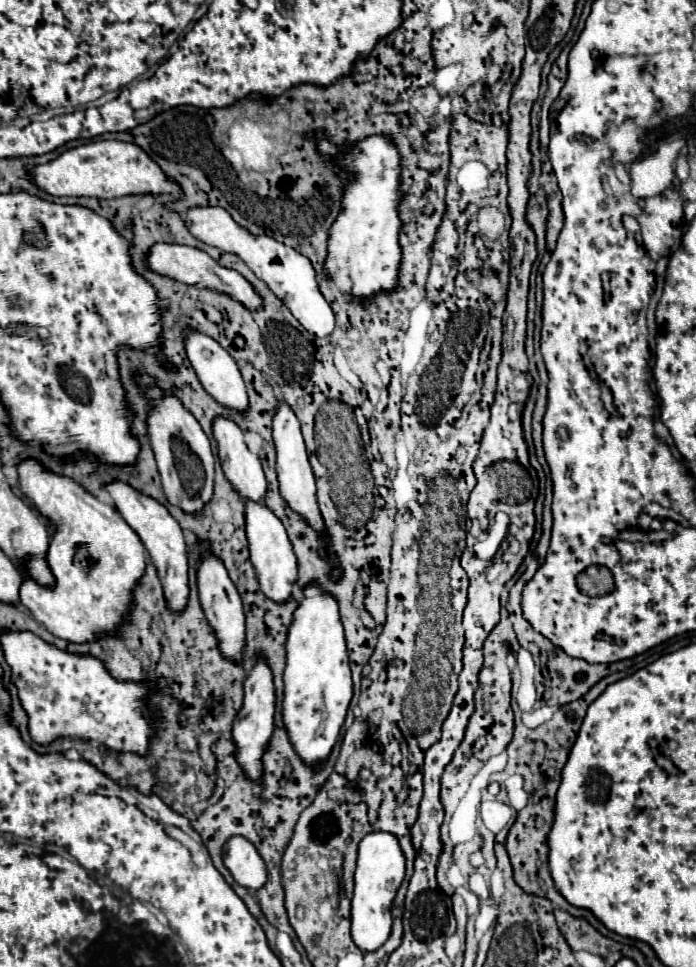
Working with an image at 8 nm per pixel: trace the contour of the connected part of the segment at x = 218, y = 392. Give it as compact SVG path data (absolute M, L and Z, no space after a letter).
M188 329L186 331L186 353L188 353L188 359L192 363L192 367L196 369L196 375L202 383L202 387L208 391L208 395L218 401L220 405L228 407L228 409L236 409L236 411L246 411L248 409L248 393L246 393L246 385L242 381L242 375L238 371L238 365L236 361L230 357L230 353L220 347L212 337L208 335L202 335L194 329Z

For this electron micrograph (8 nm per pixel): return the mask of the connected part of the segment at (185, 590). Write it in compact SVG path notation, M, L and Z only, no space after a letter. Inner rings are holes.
M122 481L106 485L106 491L110 491L110 495L116 503L116 509L120 511L120 515L126 519L126 523L138 533L140 541L144 543L144 547L150 555L150 561L154 563L158 577L162 581L166 607L172 613L182 613L188 605L190 587L188 587L188 547L186 547L180 525L176 523L176 519L168 513L168 509L164 505L160 505L152 497L138 493L136 489L132 489L130 485L126 485Z

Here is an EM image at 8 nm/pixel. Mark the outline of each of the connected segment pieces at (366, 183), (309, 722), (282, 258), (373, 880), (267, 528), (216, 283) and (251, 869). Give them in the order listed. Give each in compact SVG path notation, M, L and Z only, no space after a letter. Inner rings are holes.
M316 133L318 149L324 155L336 155L338 165L336 173L346 179L344 191L344 211L336 219L330 231L328 241L328 259L326 273L338 271L338 267L348 267L352 277L352 295L358 301L376 295L378 291L392 291L398 285L398 265L400 265L400 245L398 233L402 229L402 221L398 219L398 203L400 203L400 155L396 147L384 137L374 135L356 143L352 151L340 151L336 145L326 141L322 133ZM354 171L354 181L348 181L348 173Z
M308 585L294 613L286 641L288 661L284 671L282 717L292 747L304 765L320 767L338 741L340 727L352 699L352 679L338 603L318 585Z
M194 207L188 213L184 213L186 227L194 237L200 241L214 245L226 253L238 255L258 279L262 279L274 295L292 311L292 315L316 337L328 337L334 329L334 313L330 303L320 293L316 271L312 267L312 261L298 253L292 247L286 247L284 243L278 243L274 237L266 235L252 235L248 229L238 225L232 215L222 207Z
M372 831L358 847L358 867L356 867L356 887L352 897L352 939L362 951L376 951L384 945L390 935L390 907L396 891L406 875L406 857L400 849L400 841L394 833Z
M246 503L246 535L250 543L250 561L258 571L262 593L276 603L284 603L292 597L292 587L298 581L298 561L292 543L286 535L282 521L264 503Z
M156 243L150 249L148 255L148 267L160 275L166 275L170 279L176 279L180 283L186 285L196 285L196 287L206 287L212 289L216 293L228 295L234 301L242 303L246 309L250 311L258 311L264 303L260 299L260 295L256 293L256 289L234 269L226 269L222 267L218 261L214 261L208 253L196 249L196 247L186 247L186 245L168 245L168 243Z
M240 835L226 841L224 863L230 869L234 881L246 889L256 891L268 881L268 871L258 849Z

